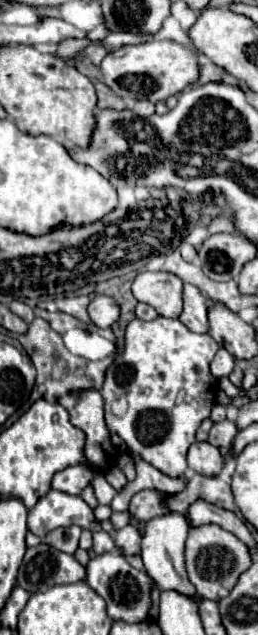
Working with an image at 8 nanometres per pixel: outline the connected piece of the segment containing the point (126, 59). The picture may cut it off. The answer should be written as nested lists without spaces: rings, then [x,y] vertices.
[[[150,39],[140,45],[120,47],[104,57],[100,69],[102,69],[104,83],[114,91],[114,95],[132,97],[132,99],[148,99],[152,103],[166,101],[168,97],[196,85],[200,77],[198,53],[194,53],[190,47],[184,47],[168,39],[164,41]]]

